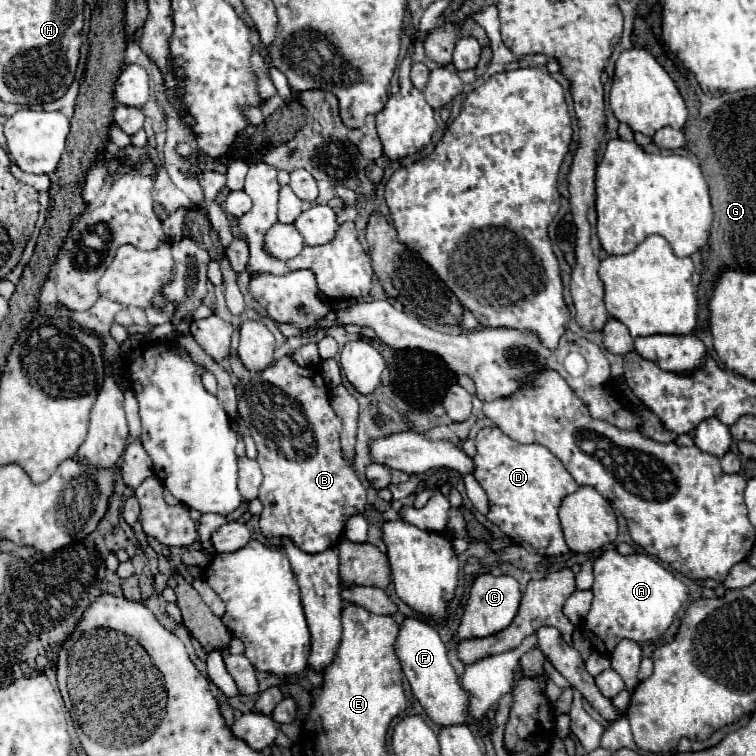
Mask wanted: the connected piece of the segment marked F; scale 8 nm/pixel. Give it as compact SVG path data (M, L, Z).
M405 620L399 636L397 636L397 658L401 660L403 672L411 684L411 690L415 694L415 698L421 702L421 706L425 708L427 716L439 726L439 728L447 728L447 726L457 726L457 724L467 724L467 726L475 726L479 734L493 734L495 724L487 718L475 720L471 716L469 704L471 704L471 692L467 688L461 686L453 666L447 660L447 648L441 642L439 634L427 626L421 620Z

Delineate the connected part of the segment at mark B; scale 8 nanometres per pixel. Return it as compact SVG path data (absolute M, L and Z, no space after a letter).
M283 356L243 386L239 412L259 450L257 460L263 472L263 484L259 488L259 500L263 502L259 520L261 532L265 536L289 536L295 546L309 554L335 548L347 520L355 514L363 514L367 500L365 488L355 474L353 460L349 460L341 450L341 420L329 404L329 390L321 374L315 372L315 378L311 378L305 368L297 366L289 356Z

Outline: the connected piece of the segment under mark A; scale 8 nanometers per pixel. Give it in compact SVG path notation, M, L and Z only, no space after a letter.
M605 550L593 562L593 574L593 602L583 632L601 654L613 652L623 638L639 644L659 638L689 598L687 586L647 554L621 556L617 550Z

